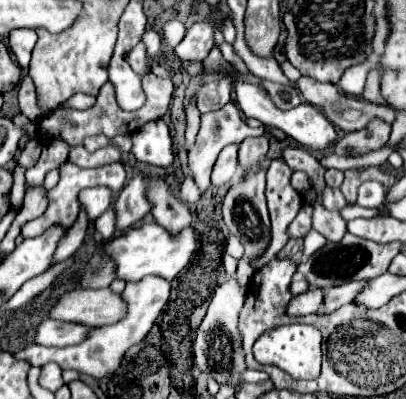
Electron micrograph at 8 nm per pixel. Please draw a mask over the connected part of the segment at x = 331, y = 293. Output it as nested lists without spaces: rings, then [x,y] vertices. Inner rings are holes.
[[[358,280],[358,282],[348,282],[348,284],[342,284],[342,286],[336,286],[336,288],[330,288],[326,292],[326,308],[324,312],[332,312],[348,302],[352,302],[356,298],[356,292],[360,292],[360,288],[364,288],[364,284],[368,284],[368,280]]]

